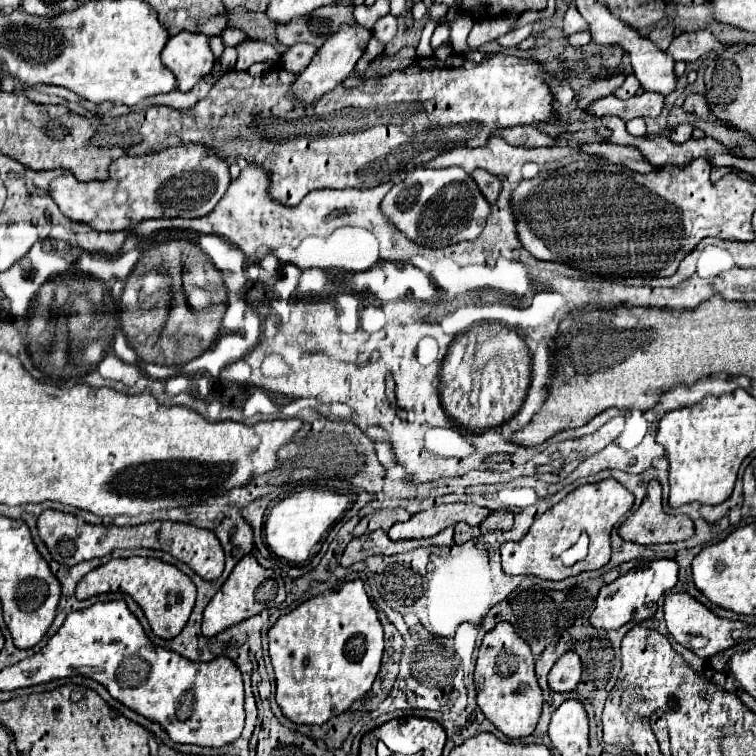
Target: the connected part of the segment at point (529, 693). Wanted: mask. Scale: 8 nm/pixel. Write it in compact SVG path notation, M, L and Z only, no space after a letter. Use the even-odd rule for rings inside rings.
M498 623L490 633L484 635L476 661L474 685L478 707L486 719L508 739L528 737L536 729L542 711L542 691L534 675L534 659L530 647L514 633L512 625Z

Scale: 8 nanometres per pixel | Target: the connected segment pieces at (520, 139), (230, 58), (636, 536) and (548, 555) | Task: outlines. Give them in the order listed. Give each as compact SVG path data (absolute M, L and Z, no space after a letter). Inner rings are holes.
M518 125L518 127L510 127L508 131L498 131L500 137L510 143L510 145L518 145L518 147L552 147L554 139L542 131L538 131L532 125Z
M226 47L224 55L222 55L222 59L220 59L220 65L222 65L222 69L224 69L224 71L230 71L230 69L234 67L236 59L238 59L238 53L236 53L236 47Z
M658 481L648 483L642 505L618 527L624 541L652 545L684 541L694 535L694 523L688 515L668 515L662 509L662 487Z
M604 479L600 483L580 485L578 489L568 493L558 505L542 513L536 519L536 523L530 527L528 535L524 535L516 543L504 543L500 547L502 569L508 575L528 573L528 575L536 575L540 579L552 579L552 581L560 581L560 579L578 575L582 571L600 569L610 561L610 531L630 511L632 505L634 505L634 495L616 479ZM580 531L586 531L590 537L588 557L572 567L566 567L558 557L564 549L568 549L572 543L578 541Z

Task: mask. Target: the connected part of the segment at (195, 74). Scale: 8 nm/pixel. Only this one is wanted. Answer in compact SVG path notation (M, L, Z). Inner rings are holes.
M190 31L170 37L162 51L162 63L176 75L180 91L190 91L202 77L210 75L214 61L208 37Z

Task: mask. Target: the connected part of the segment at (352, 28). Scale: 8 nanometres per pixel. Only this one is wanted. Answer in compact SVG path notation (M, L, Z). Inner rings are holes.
M344 25L340 27L340 31L336 31L336 35L330 35L328 41L318 49L318 53L314 55L312 63L300 73L300 77L296 79L296 83L292 85L292 91L296 93L296 97L302 103L312 103L316 99L320 99L324 93L328 93L330 89L334 89L338 83L342 83L348 73L354 69L354 65L358 63L358 59L362 57L368 41L372 37L372 31L362 27L362 25Z

